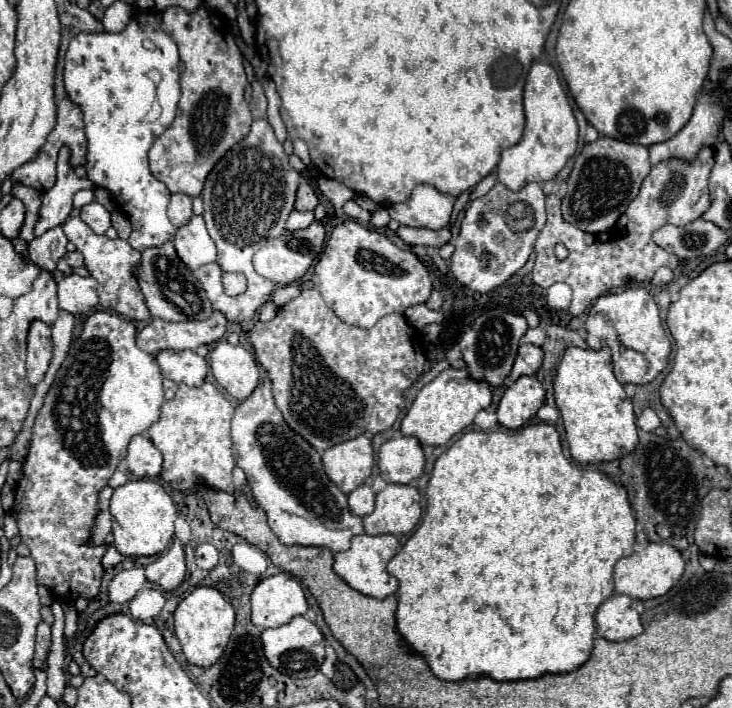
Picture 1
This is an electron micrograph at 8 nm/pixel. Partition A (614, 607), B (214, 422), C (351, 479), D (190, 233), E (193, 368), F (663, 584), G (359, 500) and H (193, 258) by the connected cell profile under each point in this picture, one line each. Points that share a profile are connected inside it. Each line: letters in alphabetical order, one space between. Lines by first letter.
A
B
C
D H
E
F
G

